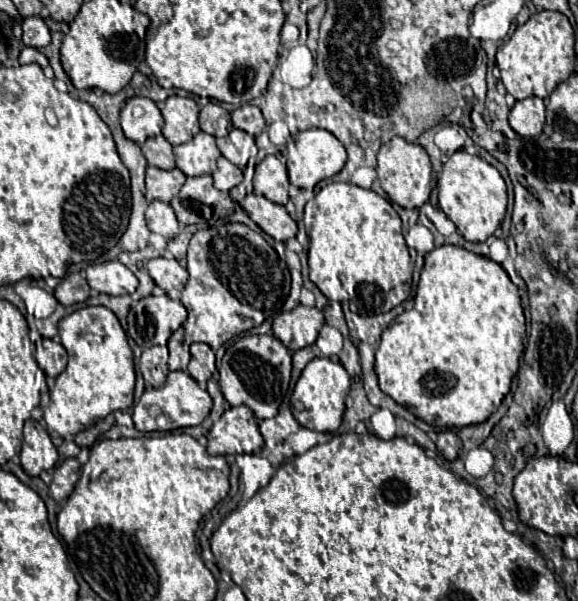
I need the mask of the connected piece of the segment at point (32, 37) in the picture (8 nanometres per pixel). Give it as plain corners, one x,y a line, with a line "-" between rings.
28,17
22,21
22,43
34,49
42,49
50,43
50,31
42,17

